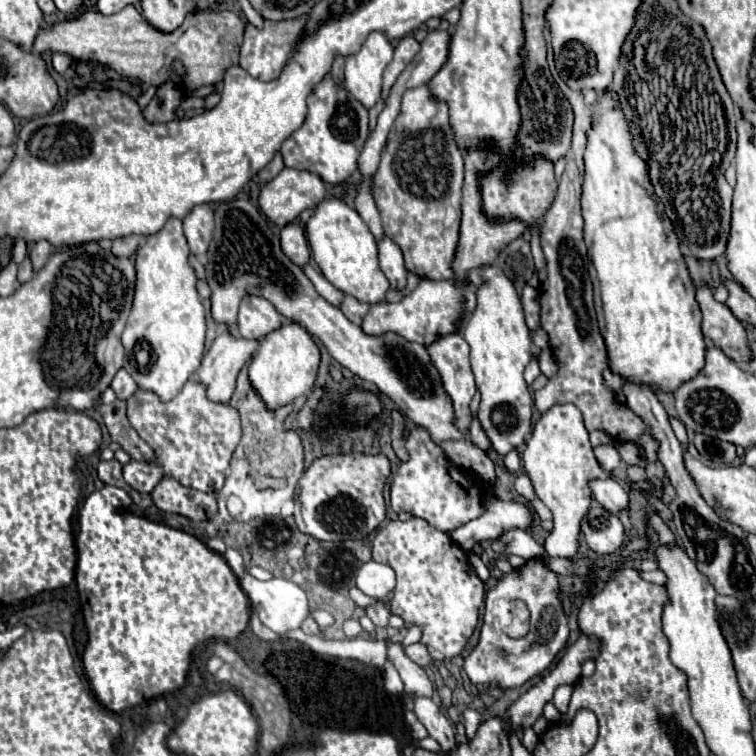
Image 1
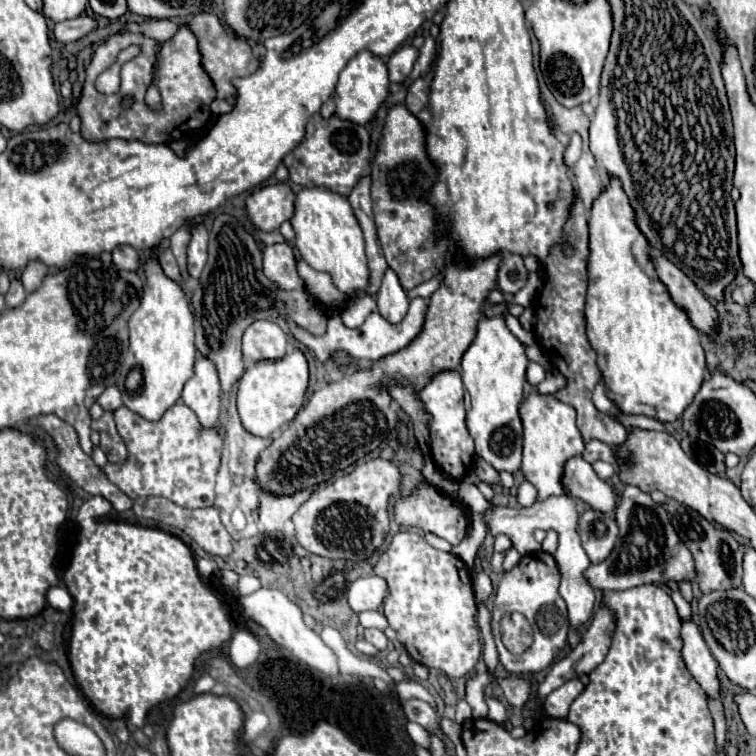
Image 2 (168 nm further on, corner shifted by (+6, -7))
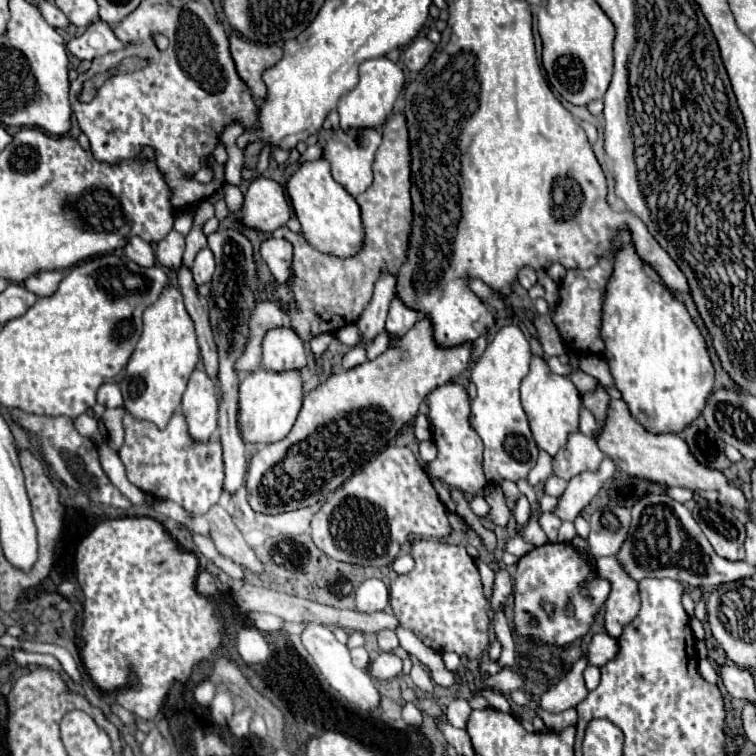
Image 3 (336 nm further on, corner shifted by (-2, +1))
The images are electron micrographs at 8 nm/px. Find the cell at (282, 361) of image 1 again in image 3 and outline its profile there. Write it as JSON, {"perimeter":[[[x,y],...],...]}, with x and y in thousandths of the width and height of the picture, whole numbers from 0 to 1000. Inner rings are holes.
{"perimeter":[[[339,488],[333,493],[325,493],[317,504],[317,575],[323,583],[331,586],[362,586],[381,575],[386,567],[397,538],[399,538],[399,491],[384,488],[384,491],[354,491],[354,488]]]}

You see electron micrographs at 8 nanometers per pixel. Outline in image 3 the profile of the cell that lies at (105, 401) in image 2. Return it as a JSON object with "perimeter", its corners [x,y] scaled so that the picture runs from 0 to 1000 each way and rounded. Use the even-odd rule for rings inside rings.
{"perimeter":[[[138,507],[130,515],[130,533],[138,538],[161,538],[161,520],[156,507]]]}

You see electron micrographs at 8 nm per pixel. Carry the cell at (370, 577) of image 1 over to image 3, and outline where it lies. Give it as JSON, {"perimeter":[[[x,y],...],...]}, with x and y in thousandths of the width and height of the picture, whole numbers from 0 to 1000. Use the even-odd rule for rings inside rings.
{"perimeter":[[[484,766],[471,779],[471,806],[479,811],[505,808],[513,800],[513,774],[505,766]]]}

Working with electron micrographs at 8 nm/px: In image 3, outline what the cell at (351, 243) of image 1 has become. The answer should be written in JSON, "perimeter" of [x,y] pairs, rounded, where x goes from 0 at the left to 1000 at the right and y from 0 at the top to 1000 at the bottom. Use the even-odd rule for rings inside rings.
{"perimeter":[[[431,210],[399,216],[394,226],[384,231],[381,258],[389,282],[399,298],[399,311],[423,335],[444,340],[468,340],[481,329],[481,298],[471,263],[439,234]]]}

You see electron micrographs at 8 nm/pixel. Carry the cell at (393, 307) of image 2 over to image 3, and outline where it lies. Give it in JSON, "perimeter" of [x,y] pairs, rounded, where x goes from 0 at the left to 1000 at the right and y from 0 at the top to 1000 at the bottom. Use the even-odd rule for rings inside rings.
{"perimeter":[[[521,393],[516,401],[516,414],[511,425],[513,440],[521,446],[532,446],[542,433],[548,433],[550,425],[553,425],[553,414],[548,409],[540,409],[540,403],[529,398],[529,393]]]}

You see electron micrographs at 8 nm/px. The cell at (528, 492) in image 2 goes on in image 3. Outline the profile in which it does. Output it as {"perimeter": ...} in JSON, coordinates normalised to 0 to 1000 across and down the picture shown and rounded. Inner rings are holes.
{"perimeter":[[[728,628],[722,636],[720,636],[720,652],[722,655],[730,655],[730,657],[741,657],[743,652],[746,652],[746,647],[749,647],[749,636],[746,634],[741,634],[741,631],[735,631],[735,628]]]}

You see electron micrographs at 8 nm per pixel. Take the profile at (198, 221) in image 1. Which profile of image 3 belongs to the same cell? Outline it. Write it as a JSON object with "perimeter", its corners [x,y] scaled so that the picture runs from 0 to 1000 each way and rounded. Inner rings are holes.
{"perimeter":[[[270,327],[270,329],[259,337],[257,351],[254,351],[254,364],[257,364],[259,377],[278,372],[280,361],[283,361],[283,337],[280,337],[280,332],[278,332],[275,327]]]}

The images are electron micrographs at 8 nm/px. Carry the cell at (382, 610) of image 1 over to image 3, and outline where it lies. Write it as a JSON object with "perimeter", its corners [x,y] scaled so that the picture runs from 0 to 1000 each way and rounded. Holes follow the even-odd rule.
{"perimeter":[[[508,832],[500,837],[500,853],[505,861],[519,861],[526,856],[526,843],[519,832]]]}

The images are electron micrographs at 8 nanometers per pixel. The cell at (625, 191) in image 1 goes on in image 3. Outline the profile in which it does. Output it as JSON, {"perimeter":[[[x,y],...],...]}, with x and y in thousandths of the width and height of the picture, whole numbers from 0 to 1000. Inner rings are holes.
{"perimeter":[[[823,303],[810,321],[812,356],[802,374],[799,401],[796,401],[796,448],[802,454],[799,475],[807,483],[812,509],[823,520],[825,533],[841,557],[852,562],[860,573],[899,573],[913,562],[931,541],[934,525],[942,520],[944,485],[939,467],[926,440],[923,430],[915,425],[910,409],[897,398],[886,382],[876,374],[870,361],[854,351],[836,324],[836,311]]]}

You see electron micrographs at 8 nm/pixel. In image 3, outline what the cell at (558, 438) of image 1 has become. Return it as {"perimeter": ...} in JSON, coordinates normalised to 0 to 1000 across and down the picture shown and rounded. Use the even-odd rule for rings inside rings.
{"perimeter":[[[704,472],[701,493],[690,501],[690,509],[688,509],[688,525],[690,525],[690,538],[698,549],[701,567],[704,567],[712,594],[722,597],[728,604],[733,604],[749,589],[751,573],[765,570],[767,533],[770,533],[765,515],[759,512],[759,507],[754,501],[728,493],[720,475]]]}

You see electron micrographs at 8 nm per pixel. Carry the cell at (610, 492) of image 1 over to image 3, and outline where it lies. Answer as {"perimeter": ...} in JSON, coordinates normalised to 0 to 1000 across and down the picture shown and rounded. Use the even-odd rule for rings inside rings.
{"perimeter":[[[765,570],[751,578],[749,591],[738,597],[738,602],[730,607],[730,615],[738,631],[754,636],[759,628],[767,628],[772,623],[788,623],[796,607],[799,599],[794,597],[791,586]]]}

